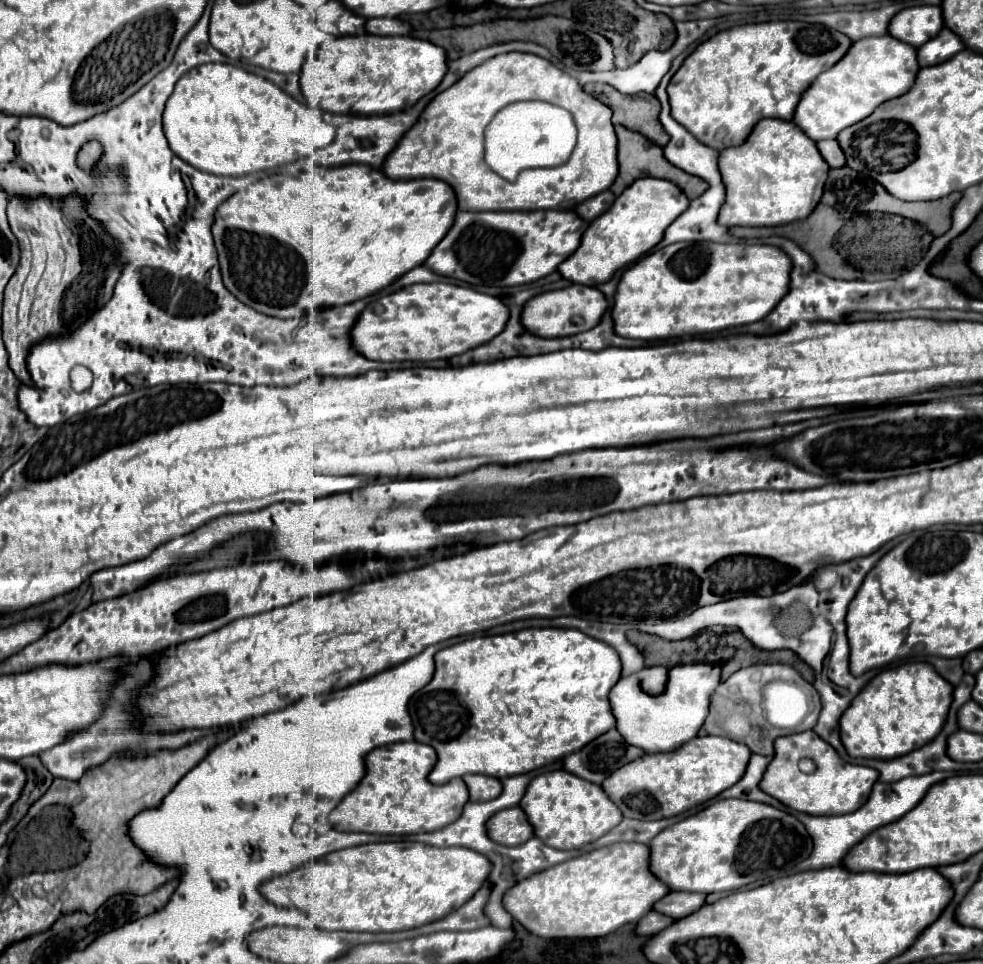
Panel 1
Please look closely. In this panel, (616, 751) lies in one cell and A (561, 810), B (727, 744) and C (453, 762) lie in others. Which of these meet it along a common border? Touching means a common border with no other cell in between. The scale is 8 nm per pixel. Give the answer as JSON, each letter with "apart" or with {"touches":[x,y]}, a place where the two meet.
{"A":{"touches":[580,777]},"B":{"touches":[622,766]},"C":{"touches":[589,742]}}

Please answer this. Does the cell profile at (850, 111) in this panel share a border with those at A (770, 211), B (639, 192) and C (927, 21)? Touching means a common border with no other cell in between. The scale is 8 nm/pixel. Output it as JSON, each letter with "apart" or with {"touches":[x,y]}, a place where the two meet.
{"A":{"touches":[802,131]},"B":"apart","C":{"touches":[902,40]}}

